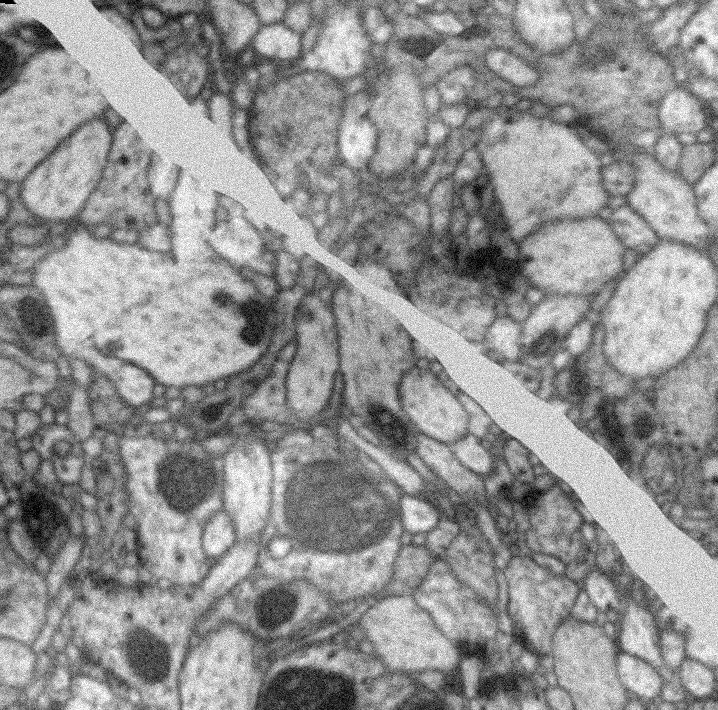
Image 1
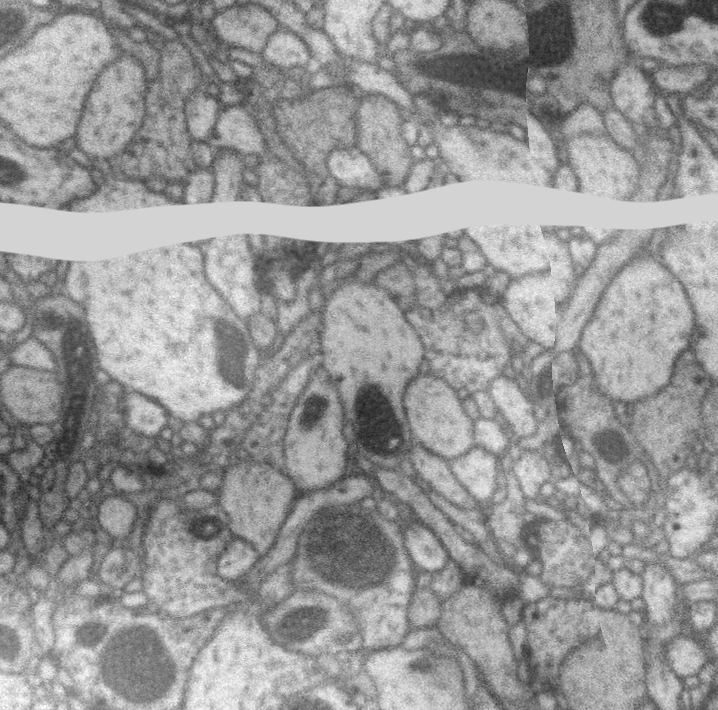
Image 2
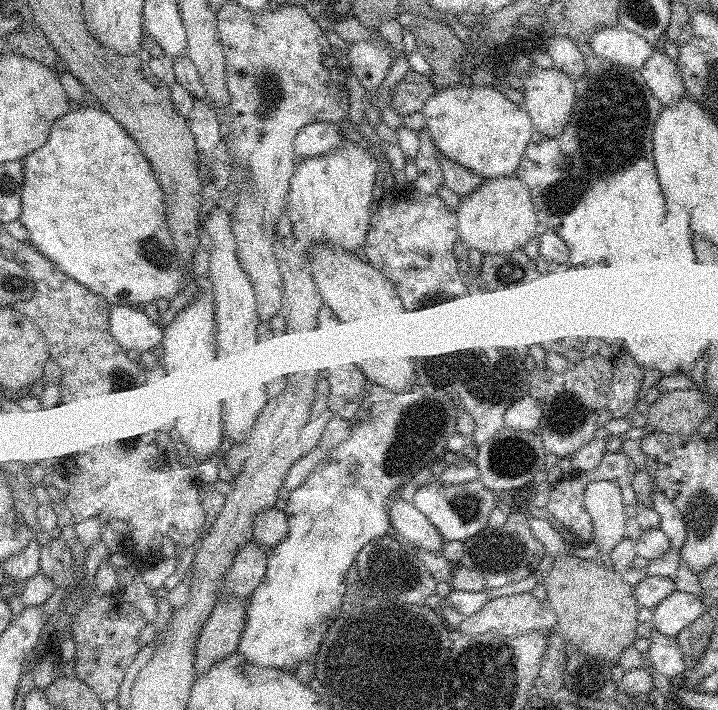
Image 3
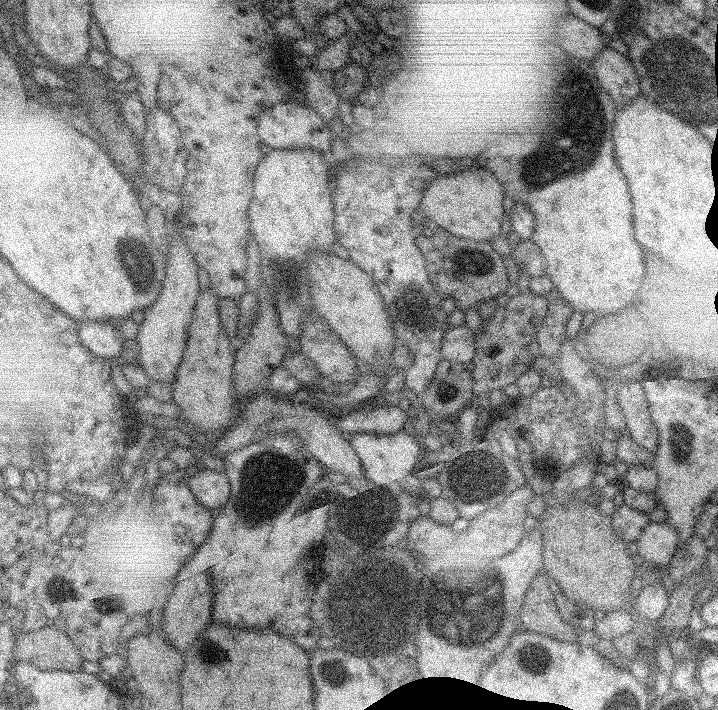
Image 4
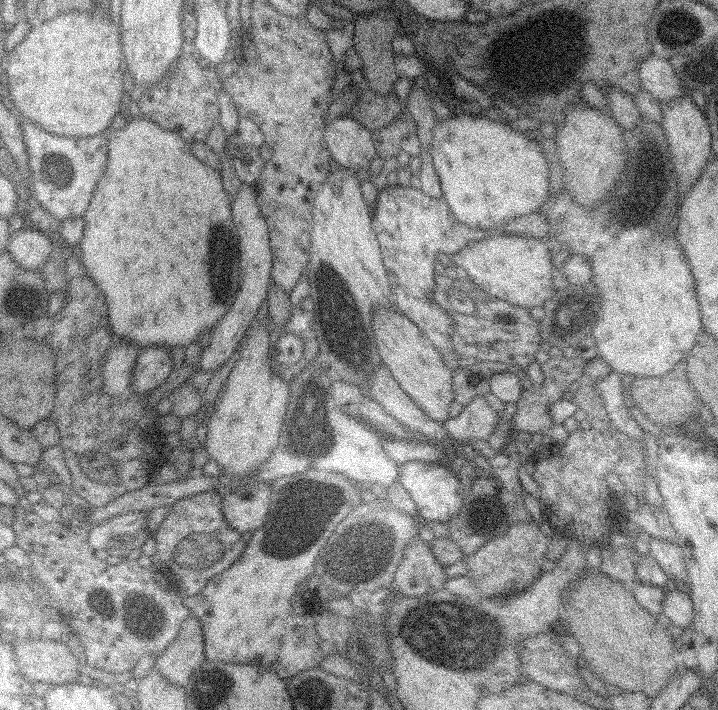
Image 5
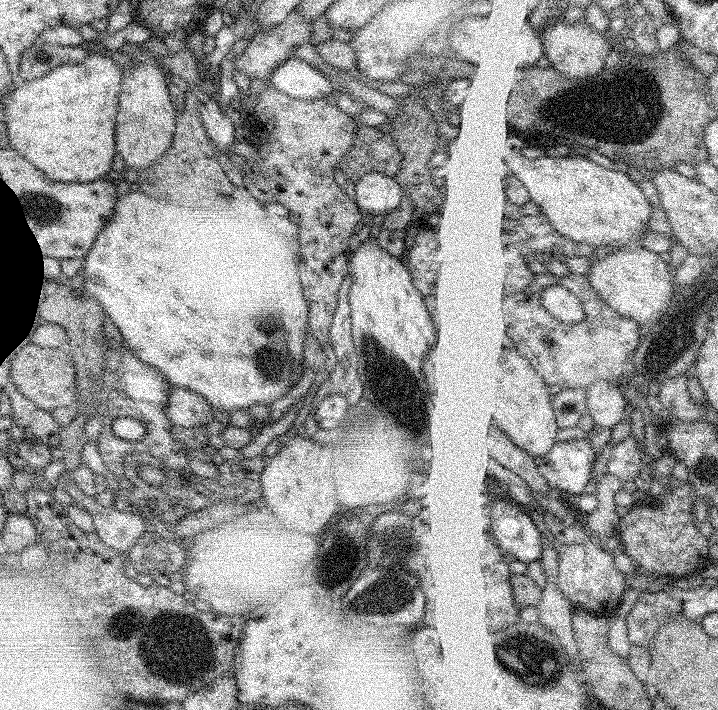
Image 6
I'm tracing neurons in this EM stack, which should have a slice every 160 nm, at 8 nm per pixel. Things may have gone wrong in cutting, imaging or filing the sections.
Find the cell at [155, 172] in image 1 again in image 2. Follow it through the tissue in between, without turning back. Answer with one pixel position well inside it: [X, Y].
[201, 111]

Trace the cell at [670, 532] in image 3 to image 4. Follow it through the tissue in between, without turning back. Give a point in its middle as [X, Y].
[575, 372]

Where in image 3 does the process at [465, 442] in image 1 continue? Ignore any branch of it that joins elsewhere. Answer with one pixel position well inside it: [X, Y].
[411, 239]

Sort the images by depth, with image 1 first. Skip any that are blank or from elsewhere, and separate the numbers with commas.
1, 2, 6, 5, 4, 3

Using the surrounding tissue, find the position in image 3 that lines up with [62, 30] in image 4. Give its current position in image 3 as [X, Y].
[112, 43]

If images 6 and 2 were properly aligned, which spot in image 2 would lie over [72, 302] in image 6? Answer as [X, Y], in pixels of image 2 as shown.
[52, 324]

